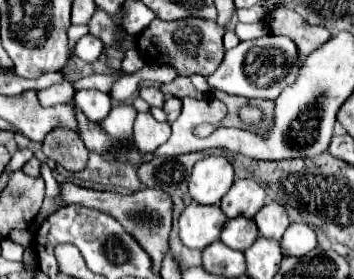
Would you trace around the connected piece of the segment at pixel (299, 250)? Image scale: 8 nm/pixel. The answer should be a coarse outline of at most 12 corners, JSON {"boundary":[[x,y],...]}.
{"boundary":[[291,223],[281,239],[283,257],[303,257],[317,247],[307,223]]}

